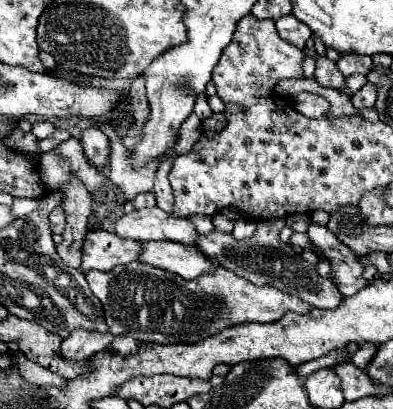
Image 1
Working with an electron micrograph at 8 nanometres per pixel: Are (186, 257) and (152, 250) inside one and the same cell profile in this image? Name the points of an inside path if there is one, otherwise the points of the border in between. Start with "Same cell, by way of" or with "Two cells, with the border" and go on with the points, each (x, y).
Same cell, by way of (185, 256)

